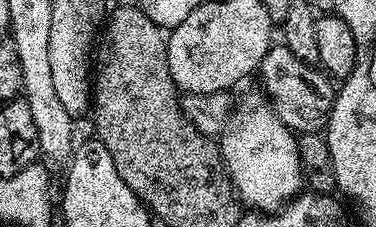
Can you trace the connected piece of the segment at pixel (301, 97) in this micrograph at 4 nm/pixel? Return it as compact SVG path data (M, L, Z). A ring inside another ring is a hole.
M278 42L270 47L268 54L262 59L261 76L262 84L266 87L266 99L274 107L274 113L278 115L280 122L284 122L284 126L288 126L291 132L301 134L322 132L325 129L336 103L335 85L325 72L301 60L284 43Z

